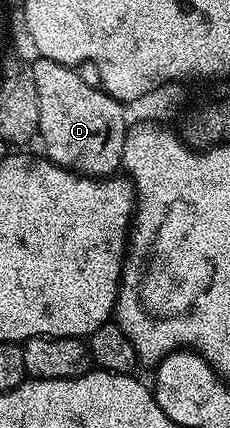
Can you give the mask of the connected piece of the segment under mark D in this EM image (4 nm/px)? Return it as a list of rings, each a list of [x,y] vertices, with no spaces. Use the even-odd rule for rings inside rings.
[[[38,57],[35,60],[30,67],[30,72],[36,81],[36,97],[40,109],[38,135],[43,145],[46,146],[45,158],[51,163],[67,167],[69,171],[76,171],[87,177],[113,176],[121,168],[124,157],[124,137],[128,126],[127,108],[118,100],[113,99],[107,91],[102,90],[101,86],[93,82],[90,84],[81,75],[81,70],[67,67],[66,64],[57,63],[51,59]]]

